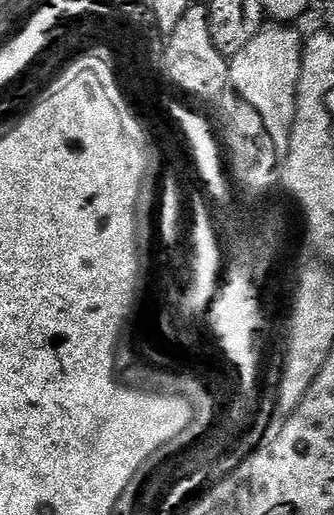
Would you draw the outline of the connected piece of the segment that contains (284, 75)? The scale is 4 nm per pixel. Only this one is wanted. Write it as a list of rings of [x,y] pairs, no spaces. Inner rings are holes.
[[[268,24],[248,41],[246,48],[231,55],[228,75],[236,82],[236,90],[264,114],[264,126],[276,142],[276,151],[281,156],[288,152],[288,141],[292,135],[292,122],[296,118],[296,93],[300,79],[302,38],[288,24]],[[272,25],[272,26],[271,26]]]

